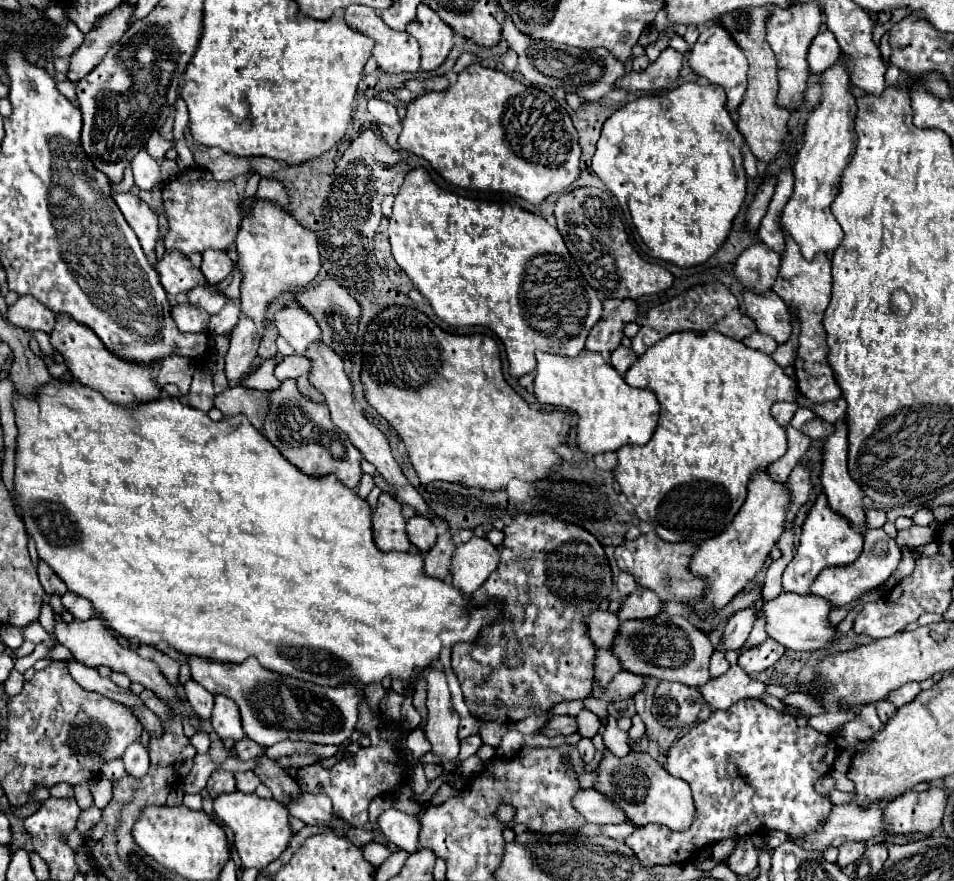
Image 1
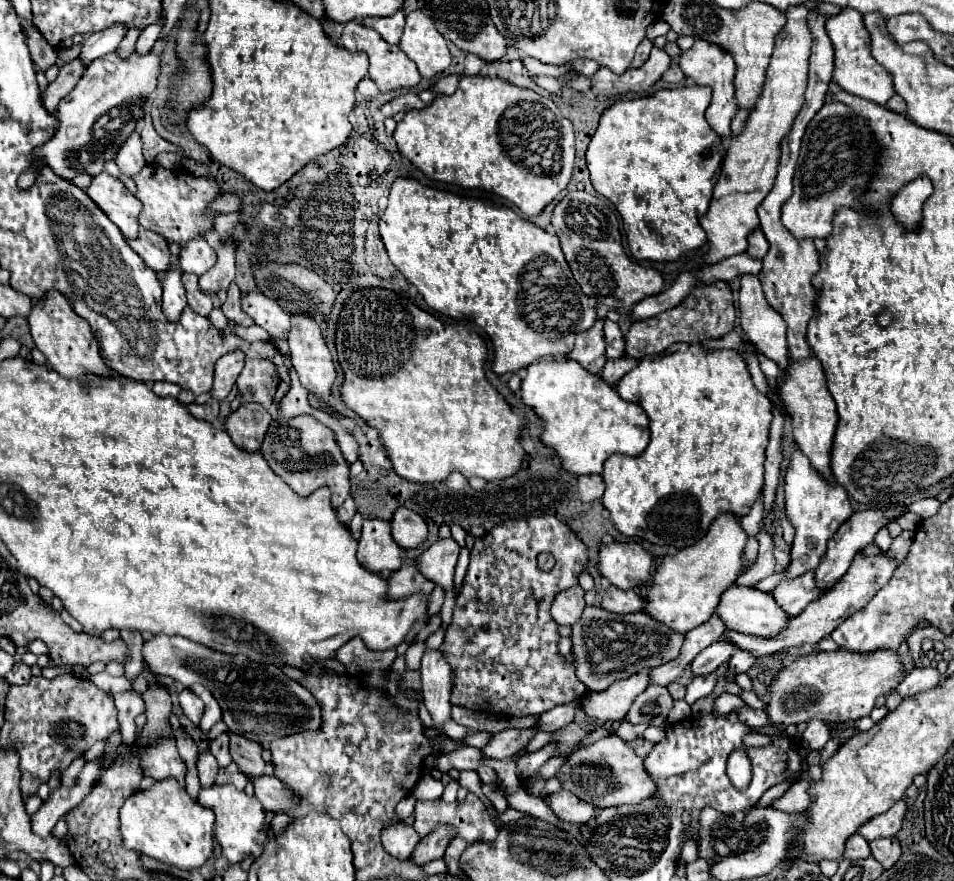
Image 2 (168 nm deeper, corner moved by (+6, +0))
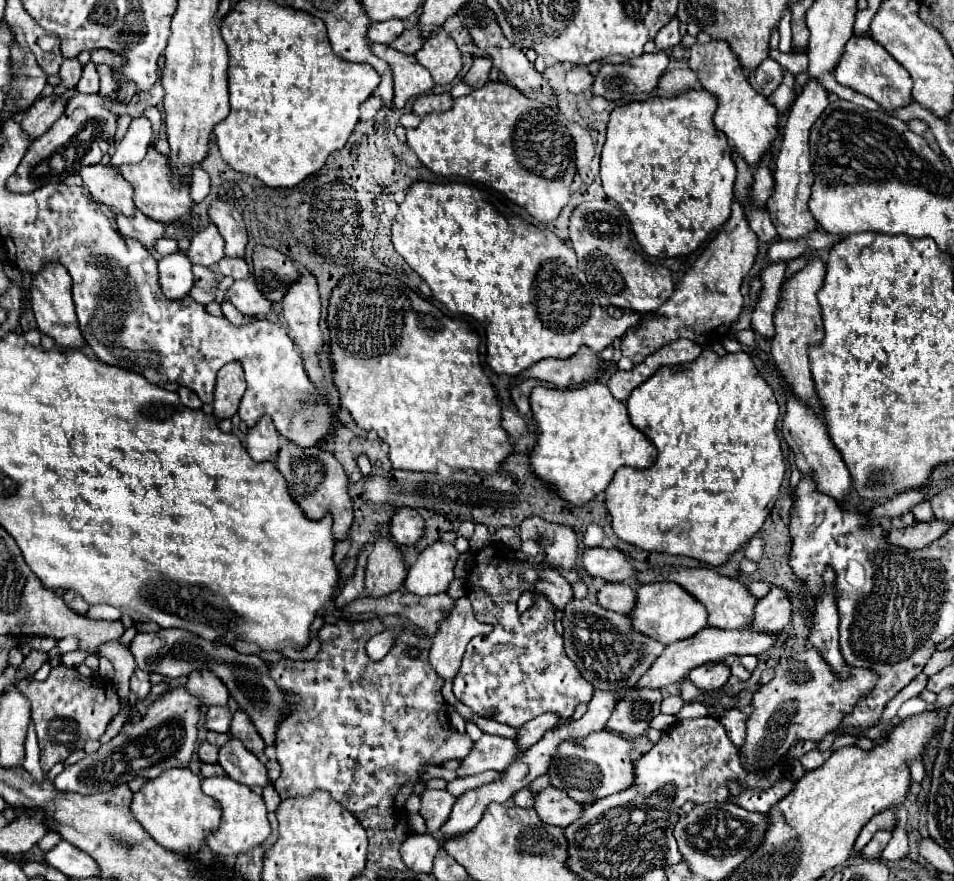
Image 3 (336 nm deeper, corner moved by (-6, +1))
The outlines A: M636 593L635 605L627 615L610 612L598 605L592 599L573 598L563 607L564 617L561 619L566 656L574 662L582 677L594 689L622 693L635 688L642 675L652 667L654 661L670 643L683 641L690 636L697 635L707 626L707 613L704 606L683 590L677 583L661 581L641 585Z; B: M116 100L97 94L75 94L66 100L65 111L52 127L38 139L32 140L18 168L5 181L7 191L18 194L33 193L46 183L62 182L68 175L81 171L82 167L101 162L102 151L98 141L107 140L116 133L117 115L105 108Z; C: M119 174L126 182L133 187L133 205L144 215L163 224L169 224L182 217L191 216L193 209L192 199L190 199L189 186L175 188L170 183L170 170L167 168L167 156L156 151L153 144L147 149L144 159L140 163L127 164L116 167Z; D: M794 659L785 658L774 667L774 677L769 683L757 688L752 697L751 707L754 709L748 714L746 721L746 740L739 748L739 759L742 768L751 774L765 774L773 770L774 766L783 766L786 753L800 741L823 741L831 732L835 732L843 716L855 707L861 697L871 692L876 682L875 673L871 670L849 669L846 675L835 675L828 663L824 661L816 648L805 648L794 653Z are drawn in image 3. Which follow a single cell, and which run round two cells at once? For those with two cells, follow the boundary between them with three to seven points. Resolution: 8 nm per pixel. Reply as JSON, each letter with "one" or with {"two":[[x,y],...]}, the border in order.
{"A":{"two":[[627,615],[629,626],[633,630],[654,638],[665,645]]},"B":"one","C":"one","D":"one"}

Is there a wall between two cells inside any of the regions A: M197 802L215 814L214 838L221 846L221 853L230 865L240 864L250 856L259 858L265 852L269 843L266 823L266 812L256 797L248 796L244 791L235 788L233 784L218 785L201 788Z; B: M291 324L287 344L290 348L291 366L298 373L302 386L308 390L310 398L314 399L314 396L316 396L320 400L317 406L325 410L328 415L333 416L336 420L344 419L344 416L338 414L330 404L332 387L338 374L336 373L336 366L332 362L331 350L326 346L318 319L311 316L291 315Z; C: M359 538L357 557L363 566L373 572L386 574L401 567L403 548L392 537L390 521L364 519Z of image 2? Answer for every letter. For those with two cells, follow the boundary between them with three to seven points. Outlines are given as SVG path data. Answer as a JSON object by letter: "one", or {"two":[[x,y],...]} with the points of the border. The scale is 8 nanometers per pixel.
{"A":"one","B":"one","C":"one"}

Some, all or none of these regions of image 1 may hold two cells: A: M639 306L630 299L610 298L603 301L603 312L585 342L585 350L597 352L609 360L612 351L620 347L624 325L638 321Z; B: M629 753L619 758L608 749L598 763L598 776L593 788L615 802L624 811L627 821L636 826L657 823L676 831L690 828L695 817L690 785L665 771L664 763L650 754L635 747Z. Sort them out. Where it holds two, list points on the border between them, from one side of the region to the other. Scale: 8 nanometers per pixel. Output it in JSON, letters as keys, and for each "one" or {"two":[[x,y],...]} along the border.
{"A":"one","B":"one"}

